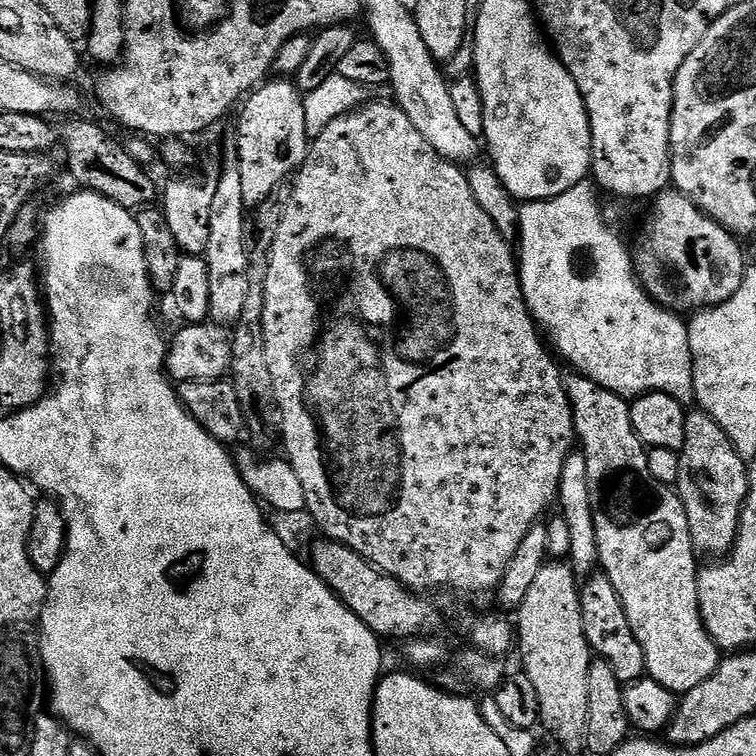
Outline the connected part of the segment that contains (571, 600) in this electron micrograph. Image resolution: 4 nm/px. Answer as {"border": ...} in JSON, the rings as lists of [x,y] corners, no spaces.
{"border":[[[553,562],[545,563],[542,570],[538,570],[538,578],[534,578],[534,582],[530,585],[530,590],[526,590],[526,598],[522,598],[520,607],[514,616],[514,632],[518,637],[518,652],[524,655],[523,675],[530,678],[530,682],[534,686],[534,690],[538,690],[538,702],[540,703],[540,724],[546,731],[552,732],[552,736],[565,748],[568,752],[585,751],[584,739],[586,738],[586,718],[588,717],[588,694],[587,694],[587,679],[586,674],[590,674],[590,666],[594,659],[594,653],[591,646],[586,642],[586,630],[582,630],[582,606],[580,605],[580,584],[578,577],[572,570],[571,563],[563,562],[564,564],[552,564]]]}

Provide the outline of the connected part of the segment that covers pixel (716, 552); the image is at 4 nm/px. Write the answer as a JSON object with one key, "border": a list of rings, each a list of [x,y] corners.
{"border":[[[699,410],[688,412],[686,418],[686,442],[680,447],[676,494],[686,510],[686,522],[690,522],[690,534],[701,557],[724,558],[735,545],[739,532],[740,515],[748,494],[749,465],[734,450],[726,430]]]}

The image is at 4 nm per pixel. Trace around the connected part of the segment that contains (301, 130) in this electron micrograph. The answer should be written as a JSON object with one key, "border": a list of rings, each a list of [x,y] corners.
{"border":[[[272,78],[243,101],[239,112],[240,136],[235,141],[241,162],[243,197],[248,206],[258,206],[277,195],[276,187],[292,171],[293,175],[303,168],[308,158],[310,137],[306,130],[304,96],[291,79]]]}

